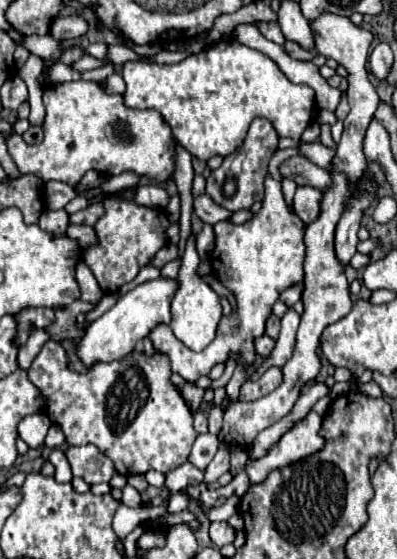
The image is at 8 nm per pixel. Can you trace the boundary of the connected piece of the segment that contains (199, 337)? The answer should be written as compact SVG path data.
M191 231L187 245L185 245L185 253L183 253L183 265L181 265L181 271L179 271L179 277L177 277L179 289L177 289L173 303L171 303L171 323L169 325L175 333L175 337L193 351L205 349L213 341L217 323L223 315L219 295L197 277L197 273L195 273L197 265L199 265L199 255L195 251L195 233Z

